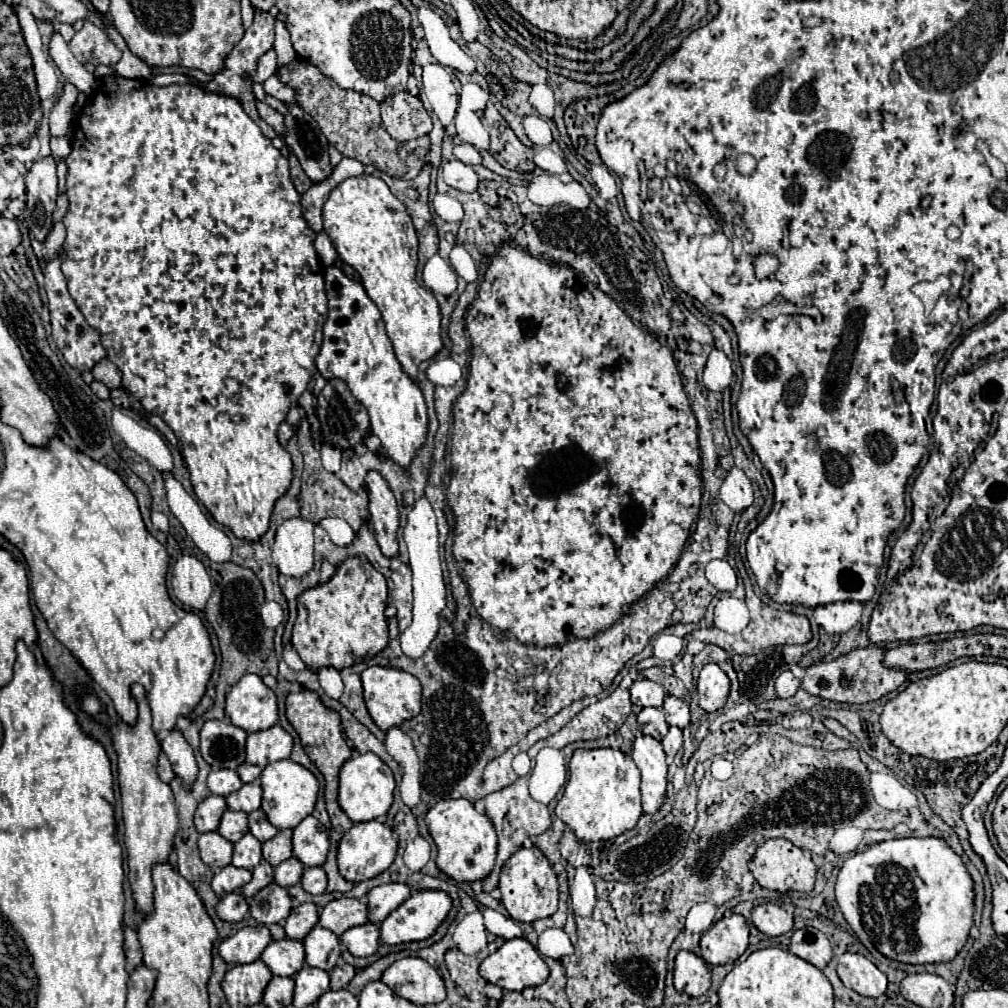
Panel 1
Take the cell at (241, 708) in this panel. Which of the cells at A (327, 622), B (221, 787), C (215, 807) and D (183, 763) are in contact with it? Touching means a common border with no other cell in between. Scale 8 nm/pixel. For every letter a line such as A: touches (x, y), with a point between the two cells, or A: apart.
A: apart
B: apart
C: apart
D: apart

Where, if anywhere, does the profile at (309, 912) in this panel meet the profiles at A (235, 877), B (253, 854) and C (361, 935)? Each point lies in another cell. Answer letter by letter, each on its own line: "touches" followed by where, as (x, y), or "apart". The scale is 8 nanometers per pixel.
A: apart
B: apart
C: apart

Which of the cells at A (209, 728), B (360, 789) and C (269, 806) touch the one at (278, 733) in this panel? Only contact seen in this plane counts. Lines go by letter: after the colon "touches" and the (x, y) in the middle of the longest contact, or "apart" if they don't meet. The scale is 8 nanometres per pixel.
A: touches (244, 748)
B: apart
C: touches (275, 761)

